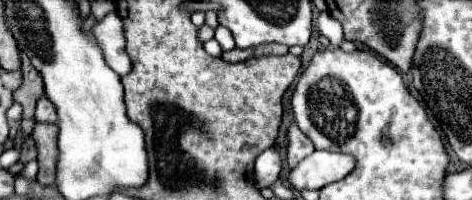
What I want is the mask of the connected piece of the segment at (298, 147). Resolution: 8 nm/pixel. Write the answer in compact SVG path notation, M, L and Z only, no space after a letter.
M296 124L290 126L288 132L288 166L294 168L302 158L306 158L308 154L314 152L314 144L310 142L310 138L296 128Z

